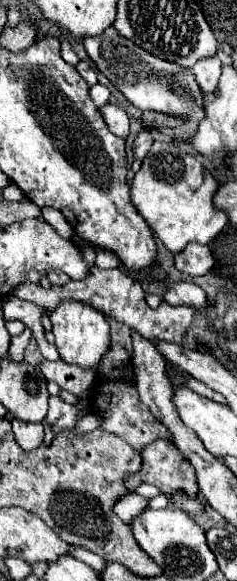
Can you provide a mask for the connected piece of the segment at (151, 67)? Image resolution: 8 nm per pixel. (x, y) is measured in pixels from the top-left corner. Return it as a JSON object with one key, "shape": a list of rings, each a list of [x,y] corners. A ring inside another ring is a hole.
{"shape":[[[106,28],[100,36],[88,36],[82,40],[84,48],[88,52],[88,56],[96,62],[98,70],[140,110],[154,110],[154,112],[164,112],[164,114],[172,114],[172,116],[182,116],[186,120],[194,120],[200,122],[202,120],[202,90],[198,90],[198,82],[194,80],[194,74],[188,70],[182,70],[178,64],[174,62],[166,62],[160,60],[156,56],[152,56],[150,52],[142,50],[140,46],[136,46],[134,42],[126,40],[124,36],[120,36],[116,32],[116,28]]]}

